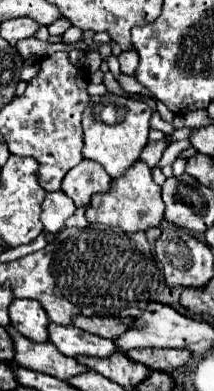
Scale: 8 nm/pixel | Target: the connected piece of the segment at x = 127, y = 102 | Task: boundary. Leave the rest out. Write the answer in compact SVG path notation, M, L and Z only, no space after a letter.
M110 92L104 96L94 96L94 104L84 112L82 118L84 158L102 164L112 178L122 176L128 170L128 166L132 166L140 158L142 150L148 144L150 118L152 110L144 100L136 100L130 96L116 96Z

